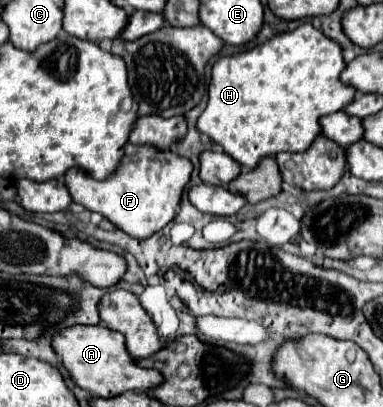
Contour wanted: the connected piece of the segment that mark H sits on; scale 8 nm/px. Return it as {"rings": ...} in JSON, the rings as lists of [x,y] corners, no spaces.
{"rings":[[[302,23],[300,27],[296,27],[296,29],[290,31],[290,33],[288,33],[288,31],[286,31],[286,33],[280,33],[280,35],[276,35],[276,37],[268,39],[266,43],[256,45],[256,47],[250,49],[250,51],[242,51],[242,53],[236,53],[236,55],[222,55],[222,57],[218,57],[218,61],[212,65],[210,85],[208,85],[208,105],[206,105],[206,109],[202,111],[202,115],[198,117],[198,121],[196,121],[196,129],[198,129],[200,133],[208,135],[214,143],[222,145],[224,151],[226,151],[232,159],[236,159],[242,167],[246,167],[246,169],[254,169],[254,167],[260,163],[260,157],[266,157],[266,155],[276,155],[276,153],[280,153],[280,151],[304,151],[304,149],[308,149],[310,141],[314,141],[316,135],[320,133],[320,123],[318,123],[318,119],[320,119],[322,115],[342,111],[344,105],[348,105],[348,101],[352,101],[352,97],[354,97],[354,93],[356,93],[354,87],[348,87],[348,85],[340,83],[340,73],[342,73],[344,67],[346,67],[346,63],[344,63],[344,59],[342,59],[342,49],[340,49],[340,45],[334,43],[332,39],[328,39],[322,31],[318,31],[318,29],[312,27],[310,23]]]}

